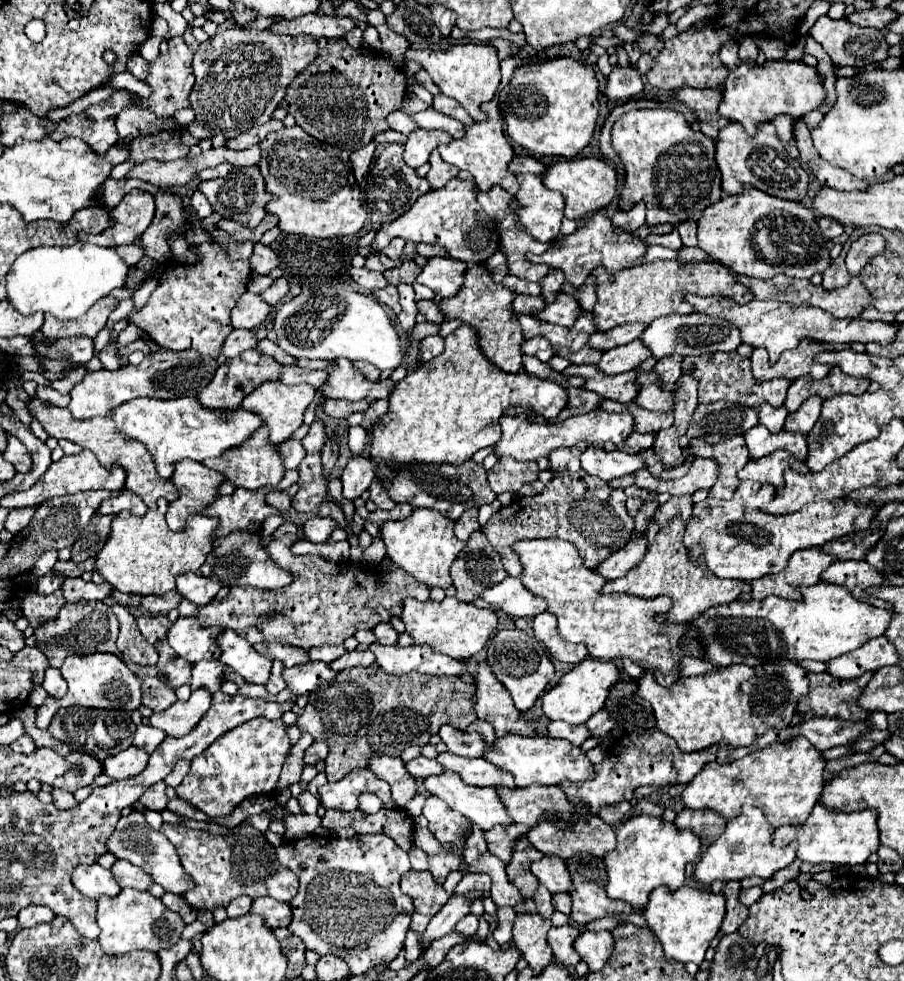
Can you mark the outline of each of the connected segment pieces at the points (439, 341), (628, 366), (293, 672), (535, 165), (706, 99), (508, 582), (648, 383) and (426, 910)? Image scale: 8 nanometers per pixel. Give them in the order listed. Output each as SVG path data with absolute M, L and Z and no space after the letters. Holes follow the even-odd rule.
M435 334L435 336L427 336L427 338L421 340L421 348L419 348L419 350L421 350L421 354L419 354L421 362L431 360L433 356L437 356L437 354L443 352L443 338L441 338L439 334Z
M633 340L625 346L617 346L617 348L603 352L601 360L597 362L597 368L603 370L605 374L621 374L621 372L629 372L629 370L637 368L637 364L643 362L645 358L649 358L649 356L651 354L643 346L643 342Z
M305 662L305 664L283 670L283 680L287 682L287 688L295 696L309 694L319 684L329 682L331 678L335 678L335 674L325 662Z
M517 156L513 162L509 162L509 172L511 174L523 174L523 172L533 172L533 174L543 174L543 164L531 156Z
M681 86L679 90L673 90L671 96L697 114L697 120L701 124L701 132L713 140L717 138L717 132L729 124L727 118L719 118L719 114L717 114L717 104L721 100L719 90ZM715 120L717 120L717 124L715 124ZM715 126L719 126L719 128L715 128Z
M507 576L501 584L487 588L481 598L511 618L533 618L547 608L547 602L543 598L531 594L523 582L513 576Z
M643 372L639 376L639 394L633 400L633 404L643 406L647 410L655 410L655 412L671 412L673 410L671 392L659 388L655 384L653 372Z
M409 870L401 878L401 890L413 898L415 912L413 912L411 928L421 938L421 932L427 928L429 920L449 900L449 896L445 888L431 878L429 872L417 872L417 870Z

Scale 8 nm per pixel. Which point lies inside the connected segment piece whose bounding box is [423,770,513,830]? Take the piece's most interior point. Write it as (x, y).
(481, 805)

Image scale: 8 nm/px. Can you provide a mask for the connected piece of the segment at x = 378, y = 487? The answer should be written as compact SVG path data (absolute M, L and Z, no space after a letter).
M377 474L377 478L373 480L373 484L369 486L369 496L371 496L371 500L377 504L377 508L381 508L381 510L391 510L391 508L395 506L395 502L389 498L389 494L387 494L387 490L385 490L379 474Z

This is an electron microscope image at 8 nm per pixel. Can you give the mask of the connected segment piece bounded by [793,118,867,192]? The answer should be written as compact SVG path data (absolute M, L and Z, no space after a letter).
M795 118L793 120L793 136L795 136L795 142L797 142L797 148L799 148L799 160L801 164L805 164L821 184L825 186L831 186L835 190L863 190L867 188L867 182L865 180L859 180L851 174L847 174L845 170L839 170L835 166L831 166L829 162L821 160L819 154L815 152L813 148L813 142L811 142L811 134L809 134L809 128L805 124L803 118Z

